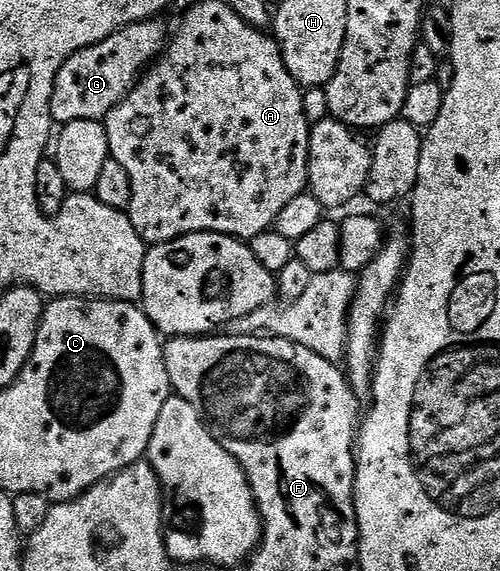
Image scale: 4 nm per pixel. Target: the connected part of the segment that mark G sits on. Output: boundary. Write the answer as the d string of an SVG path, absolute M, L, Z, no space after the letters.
M152 18L130 24L109 38L68 56L56 74L51 94L52 121L59 126L78 120L102 121L134 88L144 69L162 53L169 39L169 28L161 21Z

